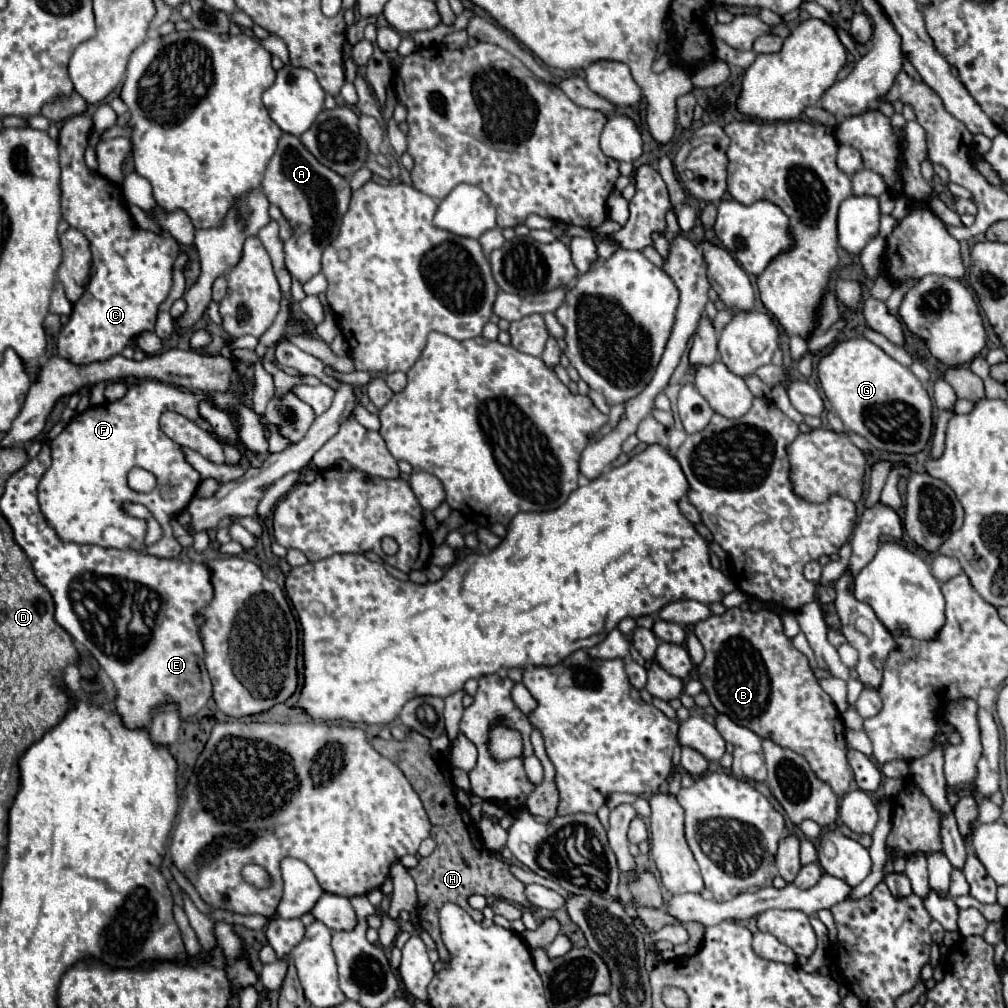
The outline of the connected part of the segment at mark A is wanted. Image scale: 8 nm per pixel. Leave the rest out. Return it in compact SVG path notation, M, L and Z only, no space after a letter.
M283 134L277 144L265 178L263 194L267 200L277 206L283 218L291 224L293 236L283 244L285 248L285 266L299 280L307 282L321 270L321 254L335 240L341 216L345 216L351 200L349 182L337 172L325 168L299 140L299 136Z

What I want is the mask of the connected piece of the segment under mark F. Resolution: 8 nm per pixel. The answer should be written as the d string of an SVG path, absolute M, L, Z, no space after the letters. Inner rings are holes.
M147 380L131 386L121 400L91 406L75 416L55 438L55 444L51 442L53 464L39 484L41 512L57 530L59 538L65 542L99 544L105 548L133 548L159 558L177 558L181 546L173 538L171 518L195 496L199 474L185 462L181 446L159 430L159 418L163 412L173 410L187 416L203 430L211 430L197 412L201 400L207 400L207 394L183 392L159 380ZM135 466L157 476L153 492L139 494L127 486L127 472ZM123 502L139 502L151 510L163 528L159 542L145 546L147 522L123 514L119 508Z

